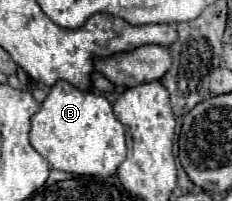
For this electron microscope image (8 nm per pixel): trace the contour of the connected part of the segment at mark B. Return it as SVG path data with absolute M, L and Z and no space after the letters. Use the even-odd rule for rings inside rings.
M63 80L51 88L39 112L31 118L29 138L53 170L75 176L115 176L127 154L123 124L115 118L107 98L93 90L81 92Z

